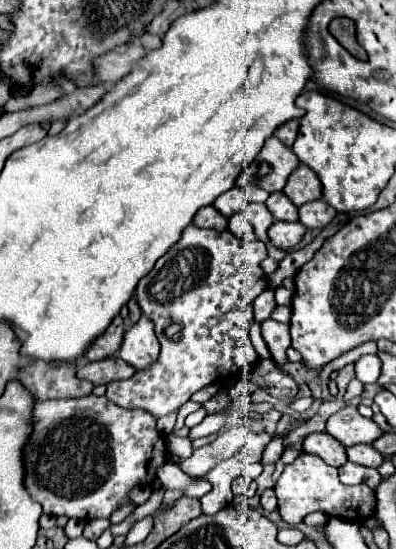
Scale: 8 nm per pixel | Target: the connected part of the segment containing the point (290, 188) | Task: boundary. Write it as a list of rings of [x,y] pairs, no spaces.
[[[300,164],[294,174],[290,174],[286,186],[284,186],[284,194],[296,204],[302,206],[310,200],[318,200],[322,198],[322,182],[316,176],[314,170],[310,170],[306,164]]]

